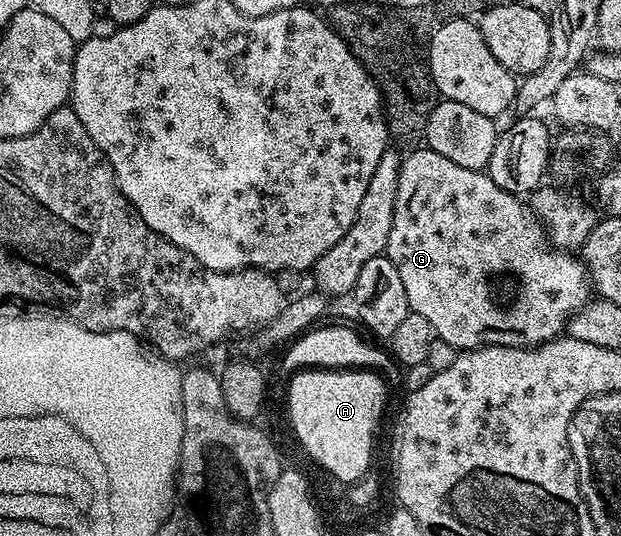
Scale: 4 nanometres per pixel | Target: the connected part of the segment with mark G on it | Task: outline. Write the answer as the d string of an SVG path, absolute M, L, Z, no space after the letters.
M416 147L409 153L412 154L405 156L400 162L398 195L394 195L394 224L390 226L386 250L386 256L394 263L394 267L398 267L402 287L406 287L409 310L422 315L422 319L426 319L426 323L430 323L430 327L436 332L437 338L450 343L458 351L481 349L484 345L505 345L522 349L555 341L565 332L568 320L590 300L590 278L585 262L571 252L556 248L548 240L548 231L544 228L543 221L525 202L524 205L520 202L523 200L517 194L502 191L502 187L498 187L498 183L494 183L487 172L458 167L458 163L450 163L446 155L438 155L438 151L427 147Z

